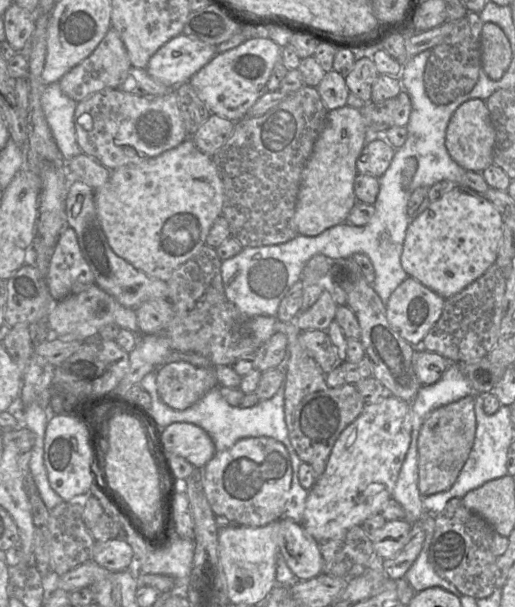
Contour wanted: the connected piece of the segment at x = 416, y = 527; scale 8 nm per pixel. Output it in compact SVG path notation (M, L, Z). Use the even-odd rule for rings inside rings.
M422 521L412 524L408 542L399 554L392 559L384 559L383 571L393 580L402 579L420 554L425 541Z

